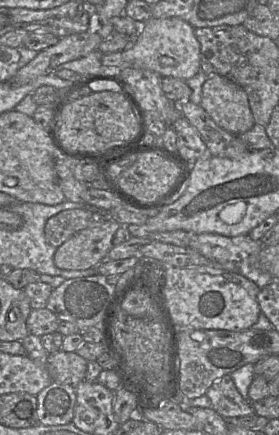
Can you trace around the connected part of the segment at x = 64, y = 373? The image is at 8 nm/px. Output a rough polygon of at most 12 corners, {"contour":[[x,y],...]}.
{"contour":[[77,352],[48,355],[53,382],[76,386],[88,361]]}

